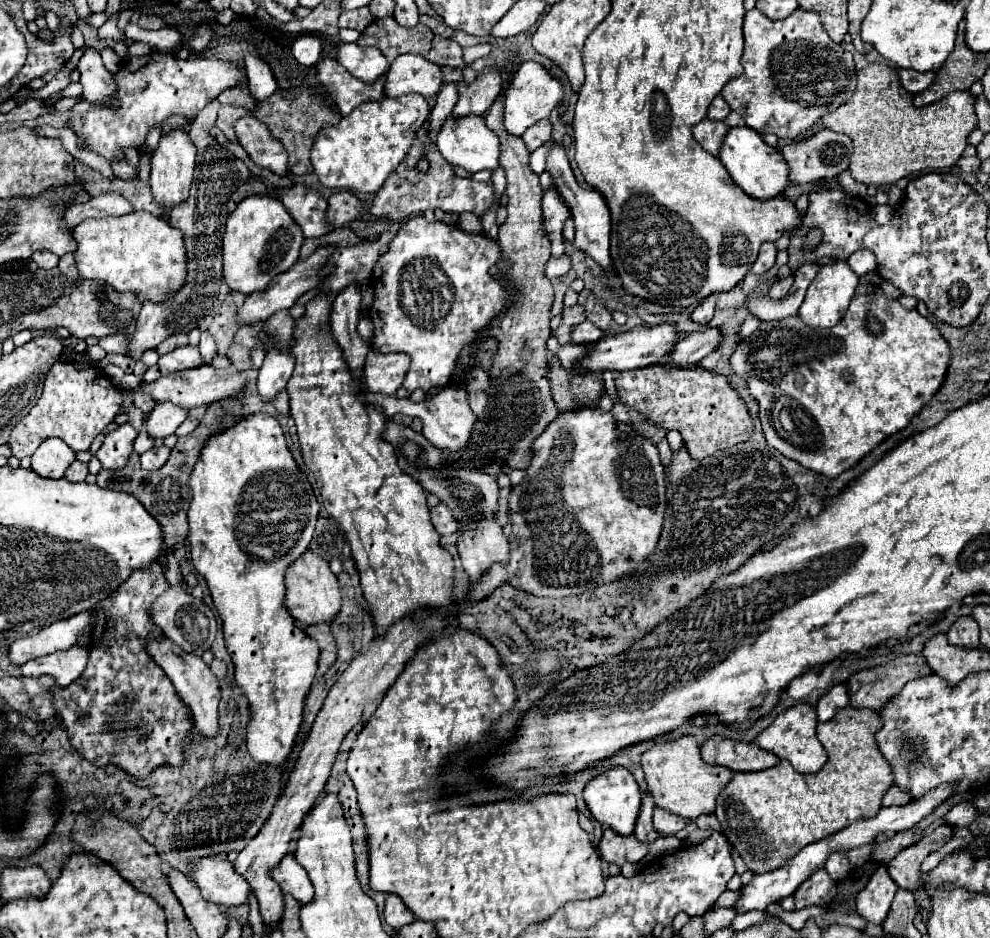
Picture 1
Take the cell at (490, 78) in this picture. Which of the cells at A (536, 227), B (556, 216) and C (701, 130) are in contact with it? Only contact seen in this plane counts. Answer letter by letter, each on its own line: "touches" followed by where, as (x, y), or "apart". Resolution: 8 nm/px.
A: touches (492, 102)
B: apart
C: apart

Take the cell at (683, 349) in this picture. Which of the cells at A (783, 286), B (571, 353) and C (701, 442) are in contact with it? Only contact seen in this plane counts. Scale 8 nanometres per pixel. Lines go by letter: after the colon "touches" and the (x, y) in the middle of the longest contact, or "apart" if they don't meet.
A: apart
B: apart
C: touches (680, 366)

